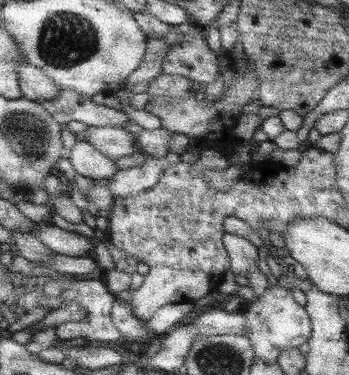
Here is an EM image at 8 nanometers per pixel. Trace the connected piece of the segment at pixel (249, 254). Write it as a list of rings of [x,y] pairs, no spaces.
[[[226,233],[223,237],[223,246],[229,256],[229,269],[235,276],[247,277],[248,272],[258,266],[258,247],[252,240]]]

